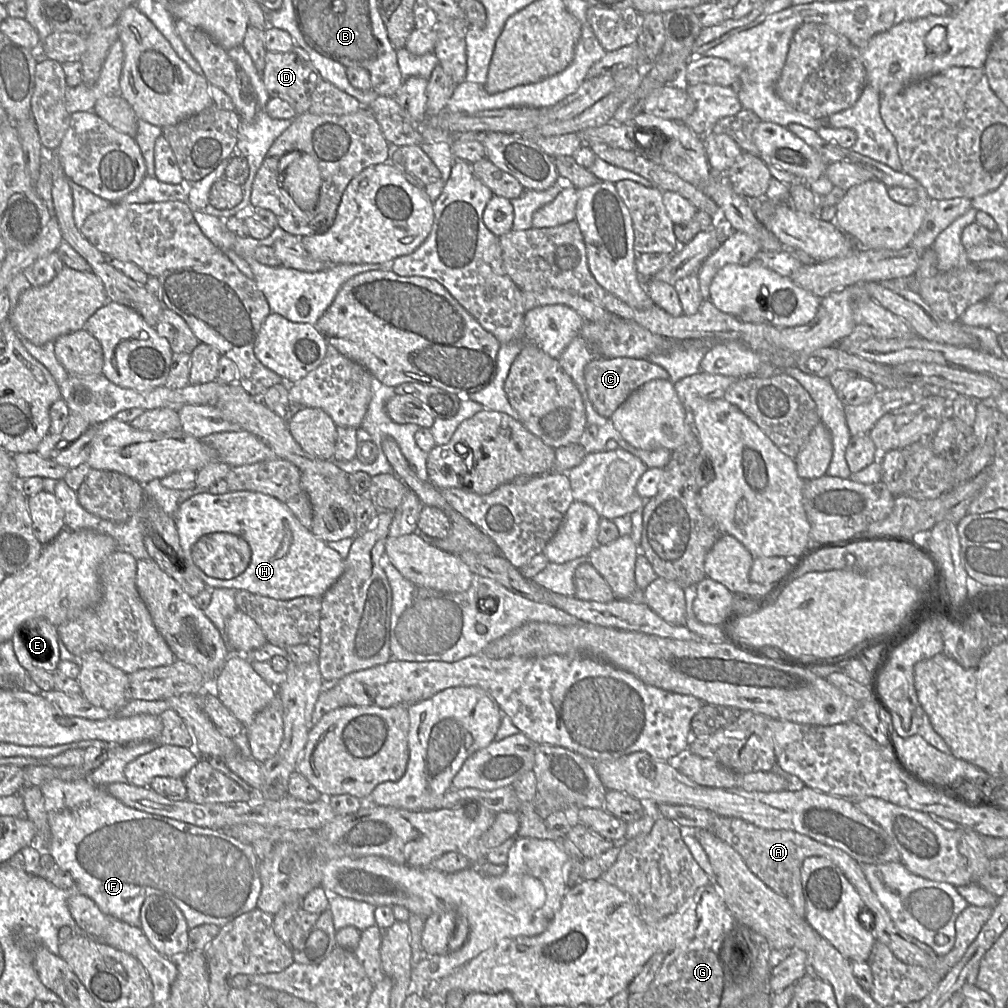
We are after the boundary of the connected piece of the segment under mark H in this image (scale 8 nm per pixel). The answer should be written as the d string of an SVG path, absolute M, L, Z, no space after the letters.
M245 490L225 494L201 492L182 502L173 518L185 562L207 588L247 590L278 600L322 597L344 571L345 560L340 554L303 526L287 505L267 494Z

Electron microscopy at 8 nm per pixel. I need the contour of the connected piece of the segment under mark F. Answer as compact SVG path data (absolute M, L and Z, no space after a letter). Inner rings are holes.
M86 778L87 788L61 790L56 784L48 782L41 787L44 795L44 807L47 813L48 824L51 832L49 854L53 858L58 869L69 872L75 882L70 889L75 889L76 894L90 898L106 915L115 917L131 926L139 927L140 910L144 900L154 894L163 895L171 899L184 915L188 929L203 925L213 924L222 928L227 923L243 913L252 911L257 906L257 901L261 892L261 879L259 874L259 860L253 848L248 843L243 843L224 832L224 830L214 830L195 826L183 821L169 817L159 816L143 812L124 805L122 802L111 796L103 787L92 783Z

